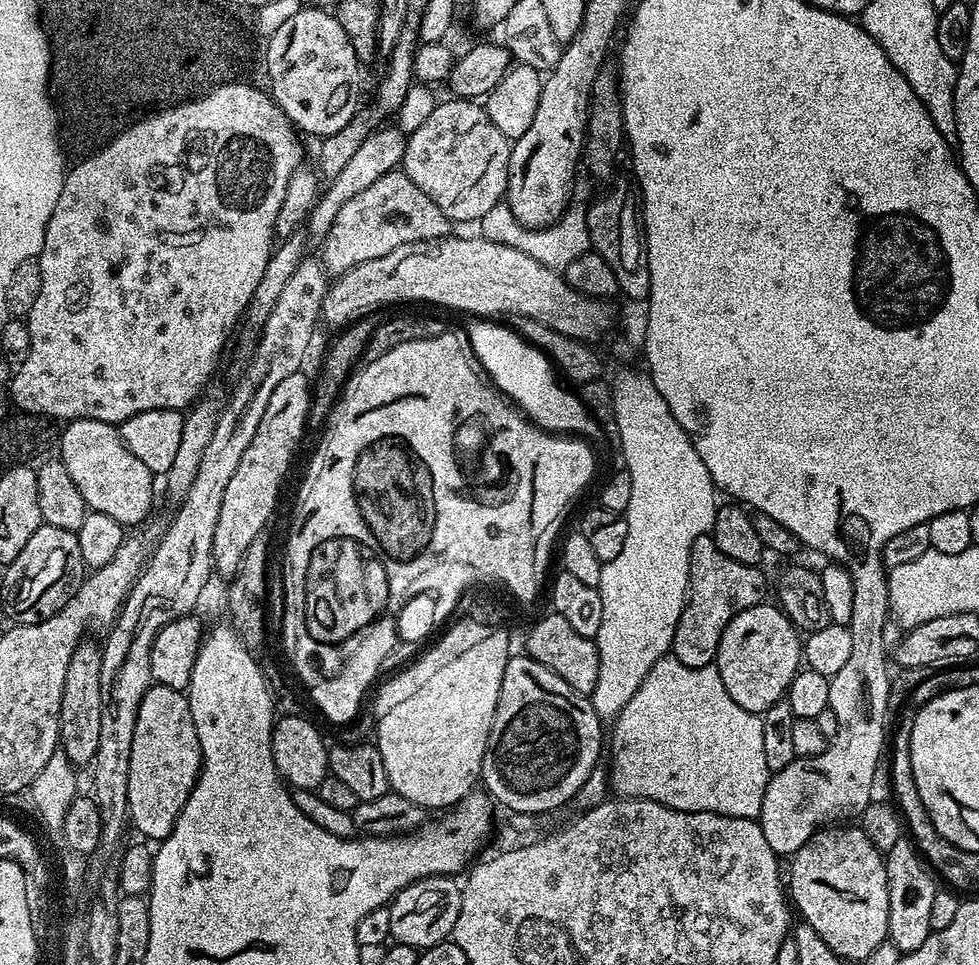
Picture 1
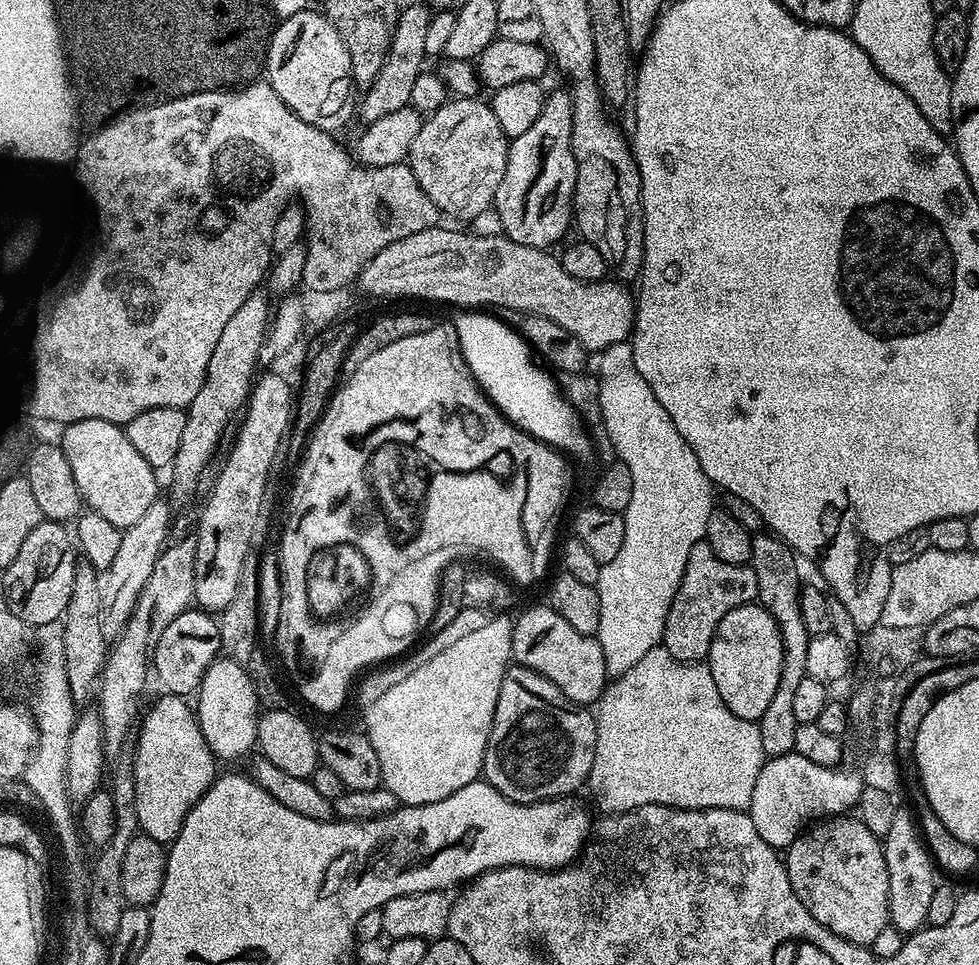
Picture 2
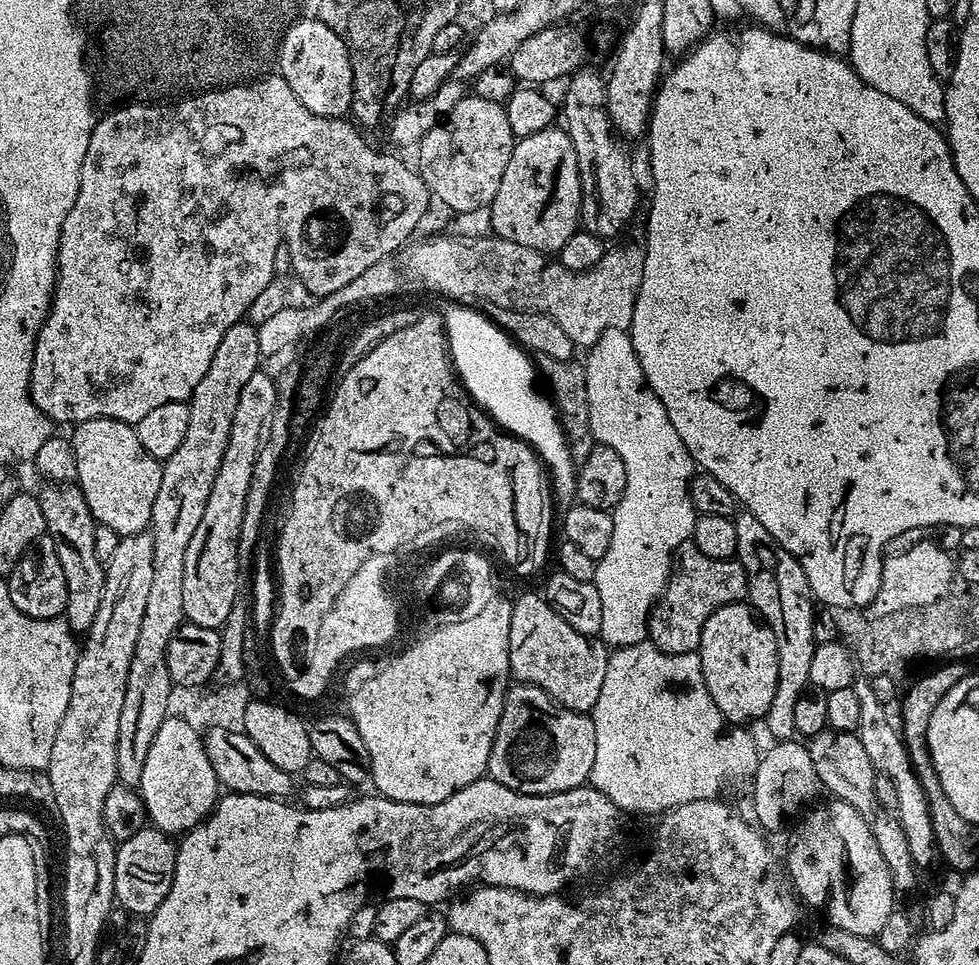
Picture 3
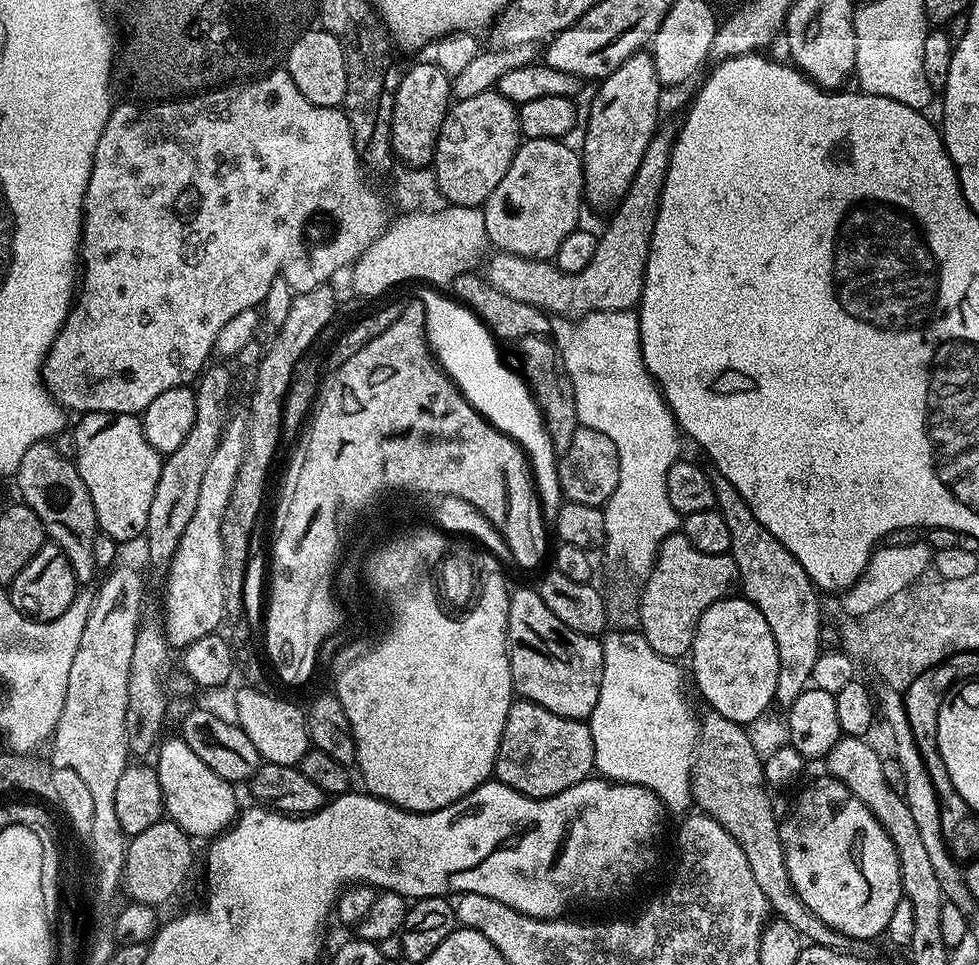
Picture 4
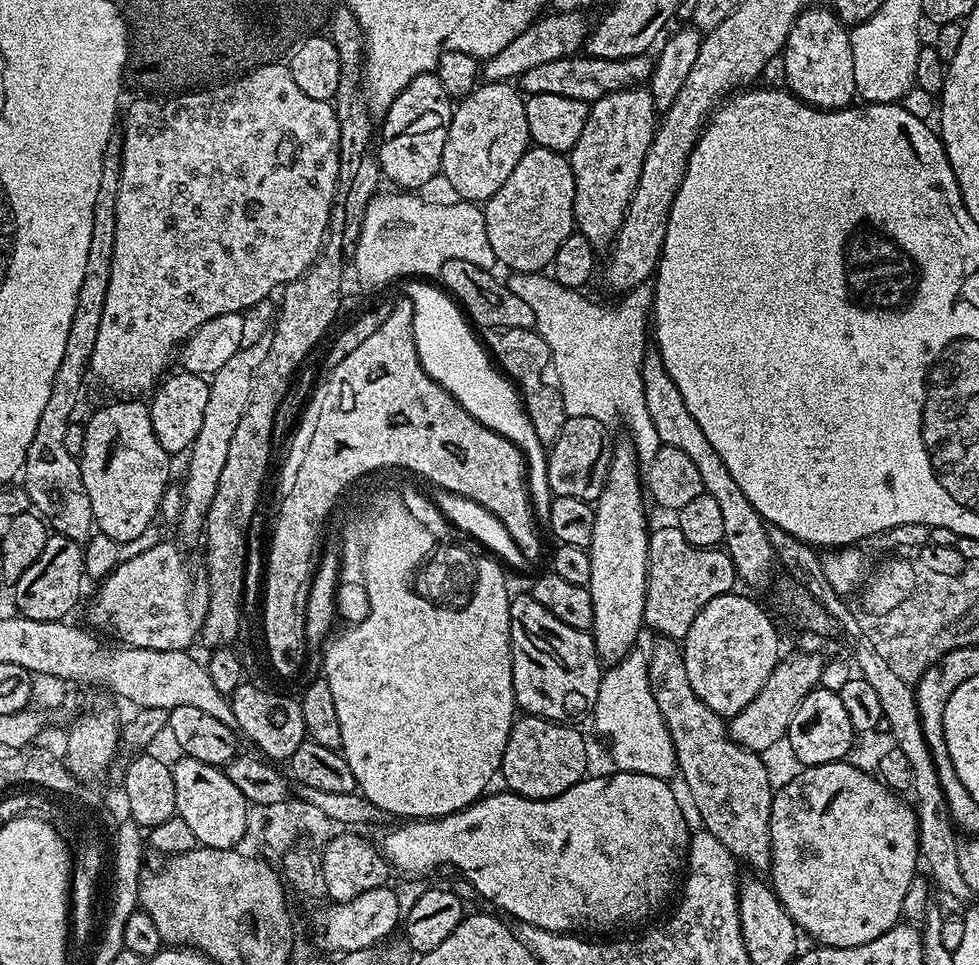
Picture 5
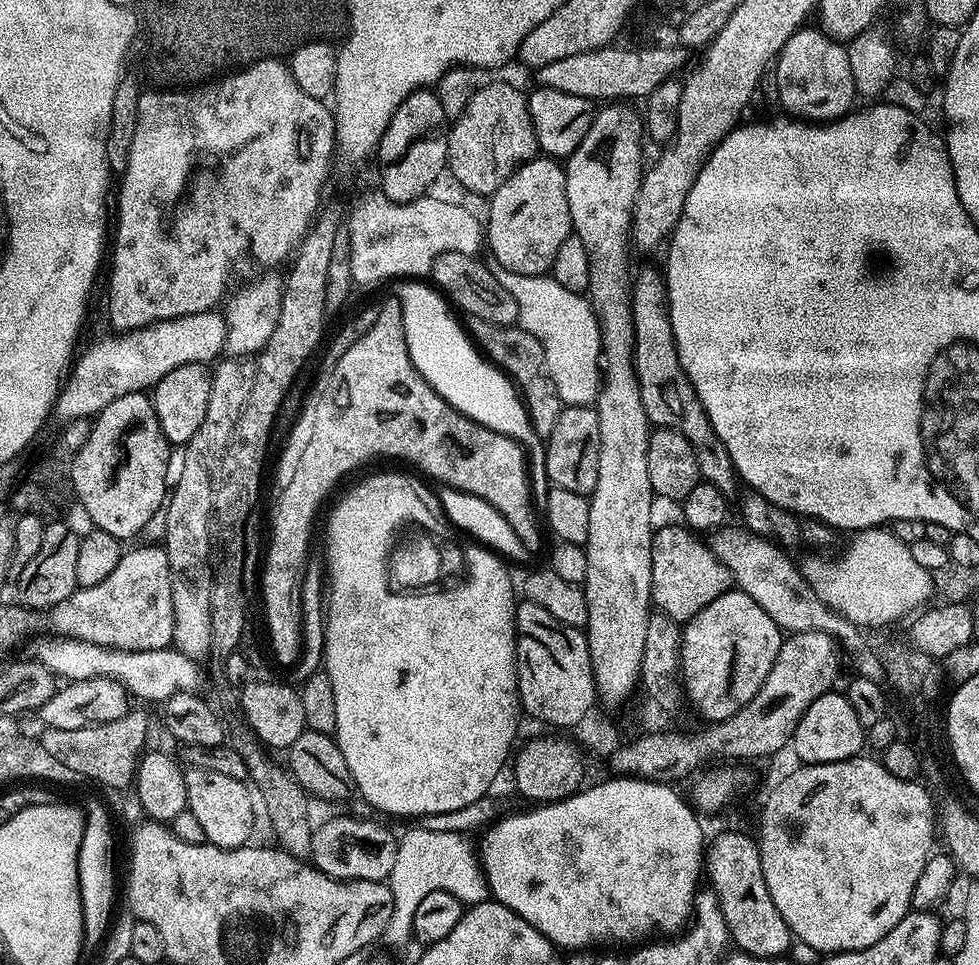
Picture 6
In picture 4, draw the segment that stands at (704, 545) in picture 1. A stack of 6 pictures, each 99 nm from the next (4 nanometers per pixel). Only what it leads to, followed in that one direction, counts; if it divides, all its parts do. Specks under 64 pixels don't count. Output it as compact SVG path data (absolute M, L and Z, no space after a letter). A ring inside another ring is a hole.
M683 531L672 532L660 544L656 561L639 589L638 631L667 660L687 657L692 651L696 624L704 611L714 606L714 602L729 599L737 588L736 564L731 555L702 554L702 550L690 546Z

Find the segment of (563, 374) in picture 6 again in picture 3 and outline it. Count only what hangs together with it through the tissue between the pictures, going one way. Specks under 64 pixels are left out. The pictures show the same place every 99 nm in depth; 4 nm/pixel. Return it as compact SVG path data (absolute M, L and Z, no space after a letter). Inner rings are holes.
M611 328L594 342L592 348L587 349L582 363L586 370L586 398L590 406L590 428L592 430L592 439L596 444L605 444L610 446L610 450L618 450L622 458L622 463L626 465L626 490L622 498L616 503L615 508L611 509L612 521L614 522L614 535L610 538L610 550L602 554L602 558L596 561L595 585L598 590L598 598L602 598L602 630L599 639L608 645L609 649L618 649L620 647L633 646L634 643L642 643L649 639L648 627L652 618L652 609L660 600L660 595L664 593L664 587L668 585L668 575L672 572L672 566L676 559L676 551L692 539L692 531L696 525L697 511L692 501L692 477L694 475L694 461L688 447L678 438L678 430L674 430L674 422L670 422L670 414L666 414L666 406L654 394L654 390L646 382L642 374L642 366L638 362L638 354L634 354L631 335L625 329Z

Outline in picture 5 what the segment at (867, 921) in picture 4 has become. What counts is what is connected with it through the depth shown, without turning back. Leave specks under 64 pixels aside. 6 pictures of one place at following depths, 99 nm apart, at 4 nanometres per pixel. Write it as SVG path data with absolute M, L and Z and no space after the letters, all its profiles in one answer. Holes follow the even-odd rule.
M835 760L832 764L819 764L813 768L805 767L804 772L794 778L781 789L774 792L772 797L772 809L770 810L770 846L772 847L772 867L770 869L770 886L782 906L790 914L790 918L796 923L801 933L809 932L813 941L830 948L853 948L862 946L882 934L886 934L901 919L904 911L904 899L906 890L910 890L910 882L917 879L916 860L921 859L920 834L916 825L916 809L908 804L903 795L897 794L884 785L884 781L863 772L860 768L848 764L844 760Z

